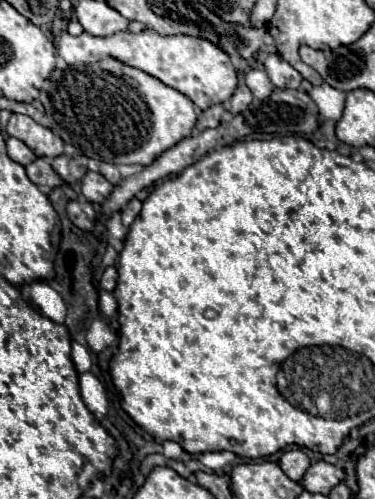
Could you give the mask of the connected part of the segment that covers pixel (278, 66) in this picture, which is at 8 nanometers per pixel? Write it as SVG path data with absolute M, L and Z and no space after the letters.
M270 54L264 62L264 68L278 88L298 88L302 82L302 76L298 70L294 70L286 60L282 60L278 54Z

